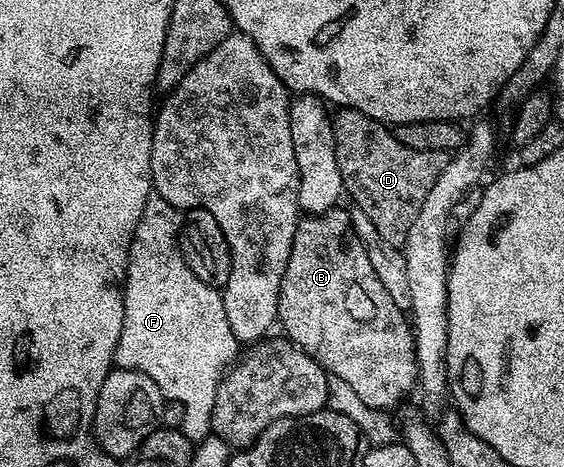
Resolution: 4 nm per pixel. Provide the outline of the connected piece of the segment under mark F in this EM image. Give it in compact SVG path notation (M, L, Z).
M147 209L136 225L130 242L130 255L126 259L122 293L124 321L120 341L114 350L114 363L121 370L139 371L152 377L169 402L182 406L180 430L190 440L201 441L211 434L210 414L218 392L218 380L231 360L239 354L240 343L227 327L221 294L213 286L200 282L188 269L178 248L179 230L179 224L174 224L172 216L154 209Z

